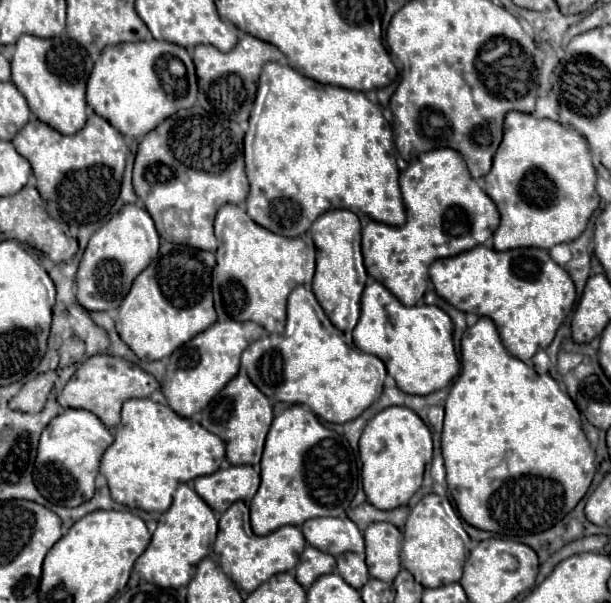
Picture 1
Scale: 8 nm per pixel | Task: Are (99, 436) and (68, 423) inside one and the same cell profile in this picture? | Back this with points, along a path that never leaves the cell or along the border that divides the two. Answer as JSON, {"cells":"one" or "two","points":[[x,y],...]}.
{"cells":"one","points":[[99,435],[76,416]]}

